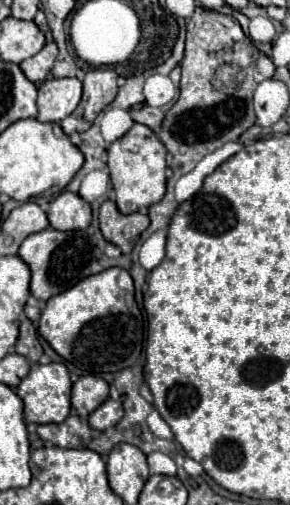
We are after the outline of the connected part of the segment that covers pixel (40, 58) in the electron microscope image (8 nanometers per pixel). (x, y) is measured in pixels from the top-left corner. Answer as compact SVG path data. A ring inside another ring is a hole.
M46 43L34 57L22 61L20 69L24 71L24 75L32 83L42 83L48 77L50 69L52 69L52 65L56 61L56 55L58 55L58 47L54 43Z

